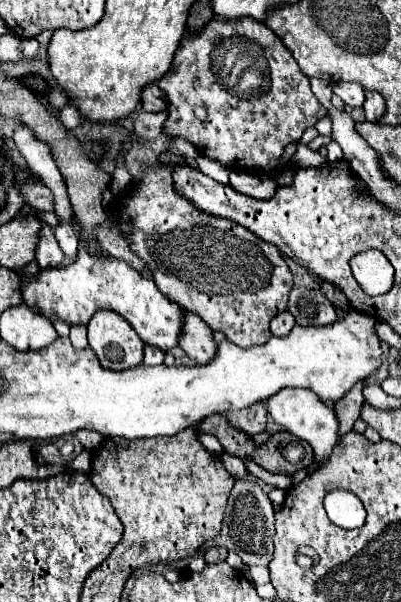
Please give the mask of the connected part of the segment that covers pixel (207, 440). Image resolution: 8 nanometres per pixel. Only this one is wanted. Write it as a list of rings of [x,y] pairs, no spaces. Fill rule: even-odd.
[[[198,433],[198,439],[210,452],[214,454],[220,454],[223,452],[223,447],[213,435]]]

